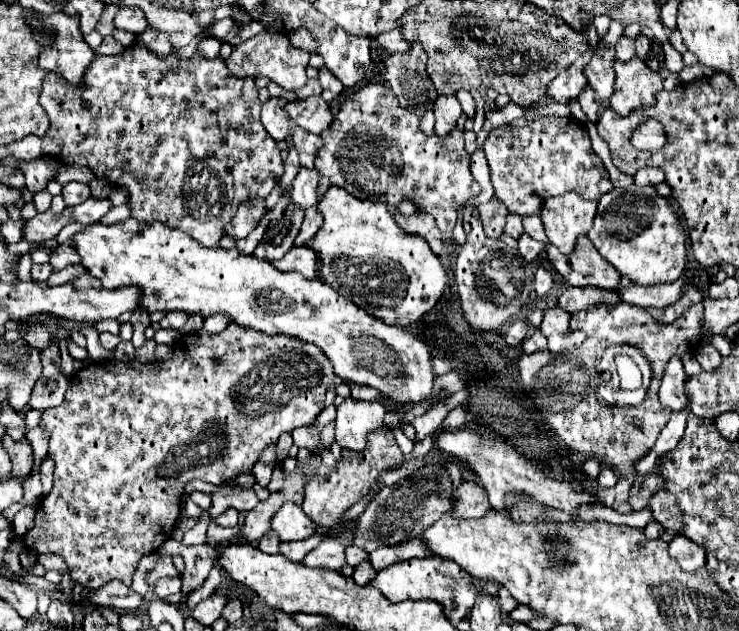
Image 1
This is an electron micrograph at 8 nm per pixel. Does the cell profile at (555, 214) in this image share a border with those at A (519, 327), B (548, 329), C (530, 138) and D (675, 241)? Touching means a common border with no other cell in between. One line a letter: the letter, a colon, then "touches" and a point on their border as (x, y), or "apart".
A: apart
B: apart
C: touches (565, 193)
D: touches (593, 218)

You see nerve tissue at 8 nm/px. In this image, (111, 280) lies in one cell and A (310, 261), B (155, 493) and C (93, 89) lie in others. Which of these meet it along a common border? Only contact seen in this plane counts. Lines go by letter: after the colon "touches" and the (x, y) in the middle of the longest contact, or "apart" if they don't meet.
A: touches (292, 270)
B: touches (289, 336)
C: touches (175, 228)

